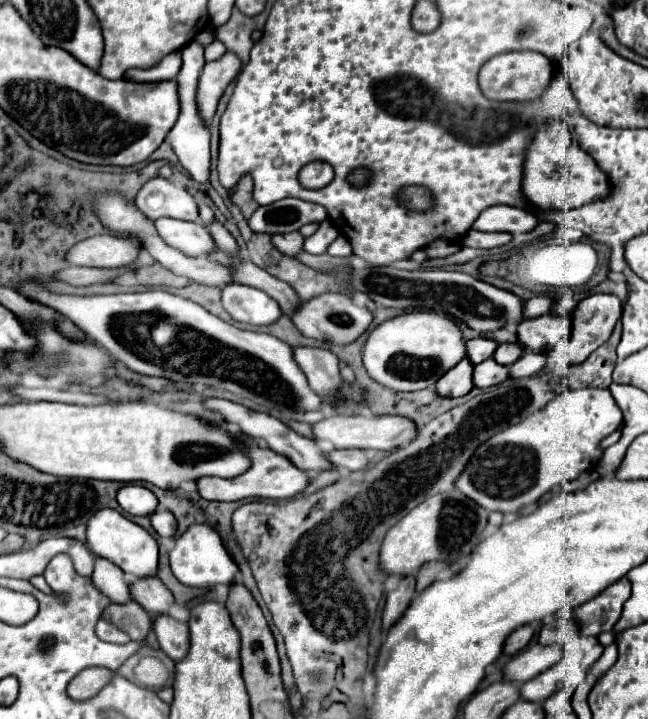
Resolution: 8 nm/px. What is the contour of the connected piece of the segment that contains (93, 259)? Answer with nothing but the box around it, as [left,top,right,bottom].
[67,234,141,266]

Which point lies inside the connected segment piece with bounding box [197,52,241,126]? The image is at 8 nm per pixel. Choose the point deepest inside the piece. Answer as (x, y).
(216, 76)

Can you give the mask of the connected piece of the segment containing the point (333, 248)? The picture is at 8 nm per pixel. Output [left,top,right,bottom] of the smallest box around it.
[327,236,351,256]

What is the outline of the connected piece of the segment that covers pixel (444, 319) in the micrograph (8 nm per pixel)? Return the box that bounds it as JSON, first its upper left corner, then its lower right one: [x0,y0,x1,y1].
[363,310,465,392]

